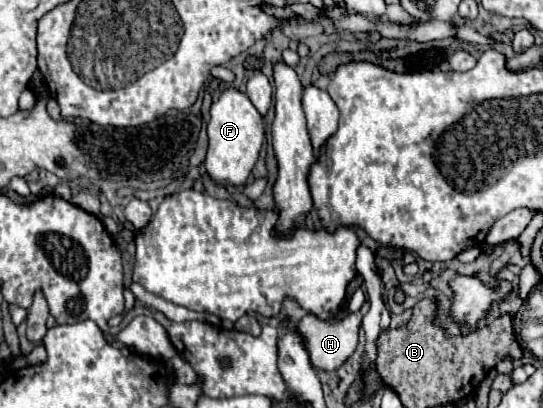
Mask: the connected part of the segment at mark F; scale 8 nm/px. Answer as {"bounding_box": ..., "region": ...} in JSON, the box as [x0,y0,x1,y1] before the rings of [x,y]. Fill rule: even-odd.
{"bounding_box":[205,89,265,187],"region":[[[227,89],[219,101],[211,105],[211,119],[207,127],[209,135],[209,151],[205,159],[205,169],[209,179],[215,185],[233,185],[233,187],[243,187],[259,159],[259,151],[263,147],[265,139],[264,118],[259,115],[259,111],[253,107],[247,95]]]}

